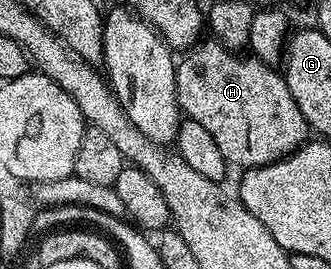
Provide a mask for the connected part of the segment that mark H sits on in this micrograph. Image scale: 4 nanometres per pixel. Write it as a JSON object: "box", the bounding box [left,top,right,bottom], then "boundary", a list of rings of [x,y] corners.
{"box":[176,38,306,170],"boundary":[[[213,38],[199,40],[183,56],[186,57],[183,60],[181,57],[176,64],[178,107],[185,119],[200,122],[200,126],[208,130],[208,135],[216,141],[220,154],[224,154],[227,165],[239,164],[239,169],[242,170],[259,168],[291,156],[300,145],[306,143],[306,119],[304,114],[300,114],[300,106],[296,106],[296,98],[292,98],[292,90],[288,90],[286,77],[281,71],[260,62],[255,56],[225,48],[219,40]]]}

